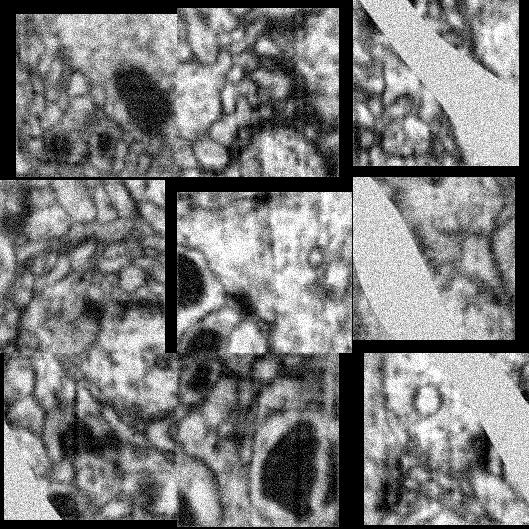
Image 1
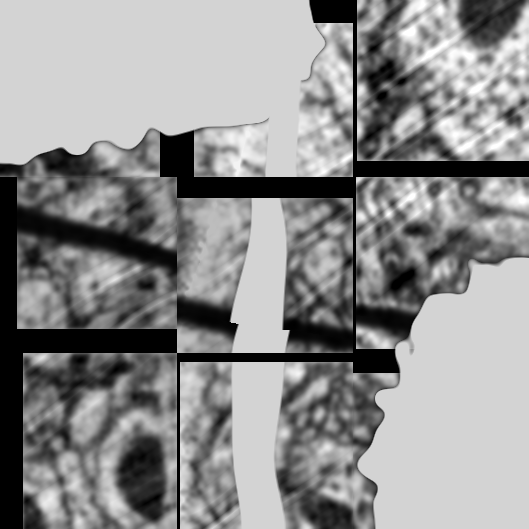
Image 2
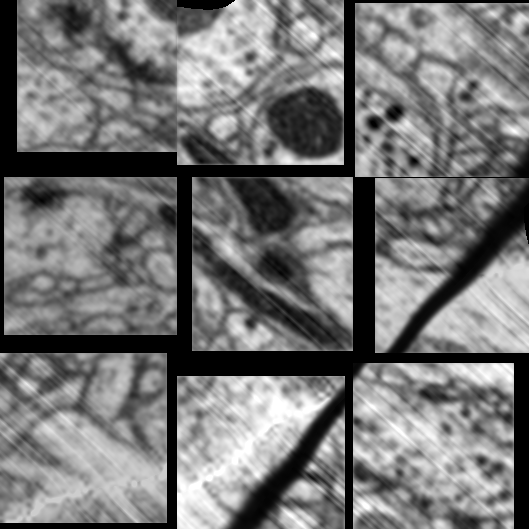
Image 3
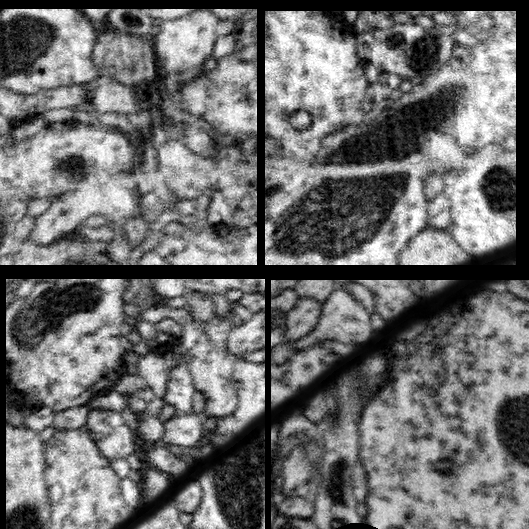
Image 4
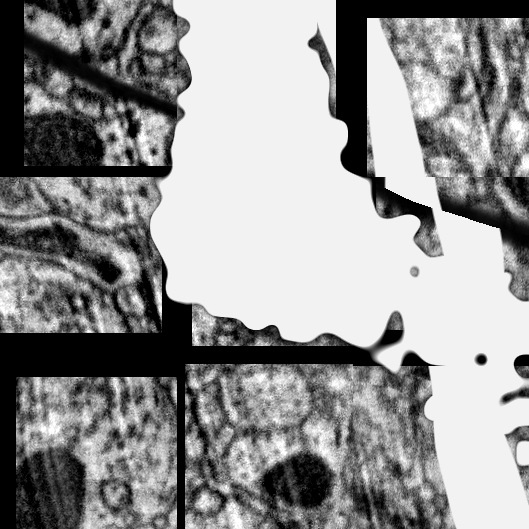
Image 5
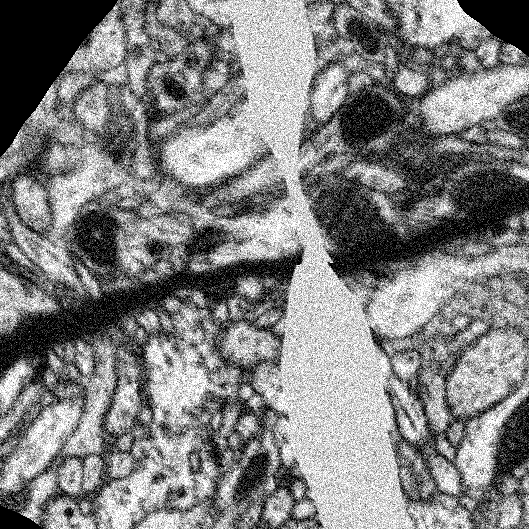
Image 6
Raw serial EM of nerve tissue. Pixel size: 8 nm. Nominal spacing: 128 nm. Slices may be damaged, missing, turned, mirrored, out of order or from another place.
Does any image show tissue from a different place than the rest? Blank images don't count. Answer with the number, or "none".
3

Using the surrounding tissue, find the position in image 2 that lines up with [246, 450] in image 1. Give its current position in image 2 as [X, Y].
[86, 455]

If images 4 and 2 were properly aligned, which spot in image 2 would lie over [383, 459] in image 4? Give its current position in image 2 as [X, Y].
[499, 186]

